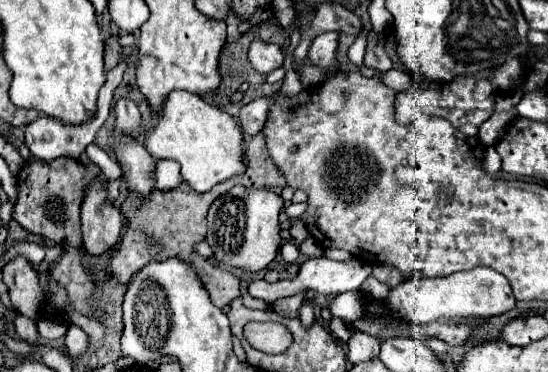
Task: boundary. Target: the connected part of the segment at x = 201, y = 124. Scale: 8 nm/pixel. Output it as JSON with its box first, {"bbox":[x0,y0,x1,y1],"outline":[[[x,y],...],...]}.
{"bbox":[138,91,246,191],"outline":[[[172,91],[162,107],[160,121],[152,127],[140,127],[138,141],[158,159],[174,159],[182,165],[182,177],[196,191],[208,191],[220,181],[226,181],[246,169],[242,163],[242,133],[232,115],[224,109],[208,105],[202,97],[190,91]]]}

